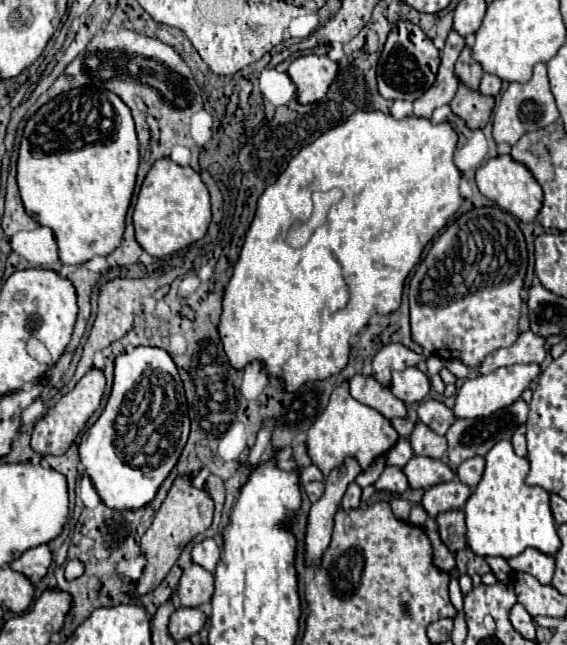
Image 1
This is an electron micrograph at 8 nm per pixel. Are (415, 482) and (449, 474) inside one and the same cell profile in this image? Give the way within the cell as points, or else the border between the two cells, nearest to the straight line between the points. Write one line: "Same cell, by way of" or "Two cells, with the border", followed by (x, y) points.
Same cell, by way of (431, 467)

